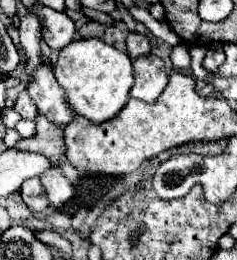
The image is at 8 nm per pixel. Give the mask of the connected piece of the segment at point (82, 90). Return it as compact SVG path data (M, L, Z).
M78 39L66 45L60 51L54 75L60 87L66 91L72 109L92 123L112 119L126 105L128 91L134 85L130 57L124 51L106 45L102 39Z

